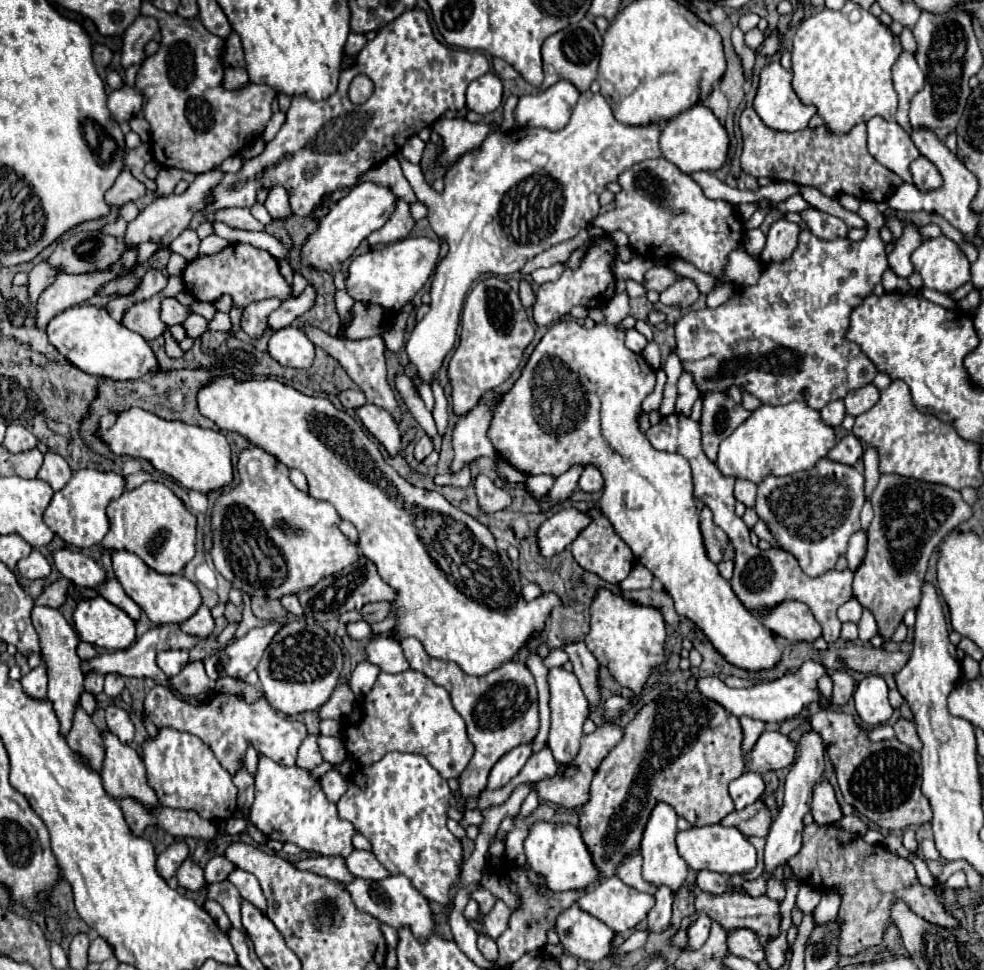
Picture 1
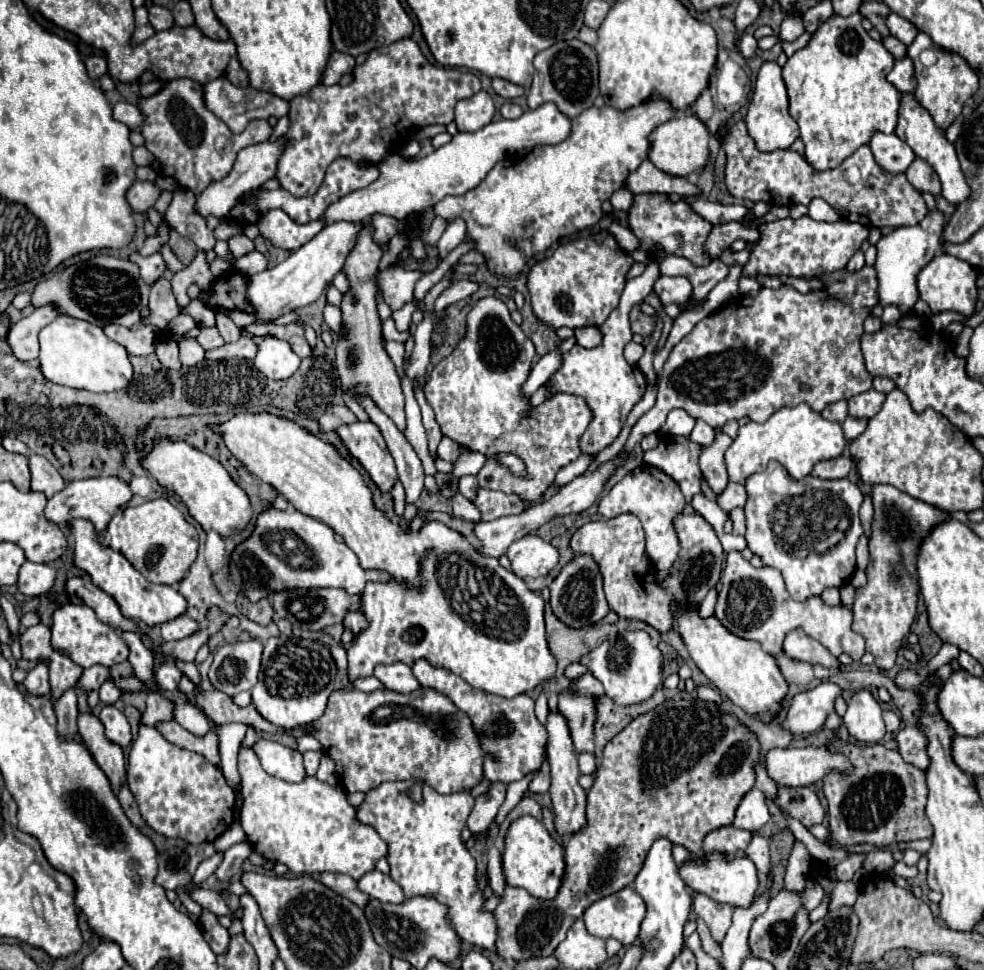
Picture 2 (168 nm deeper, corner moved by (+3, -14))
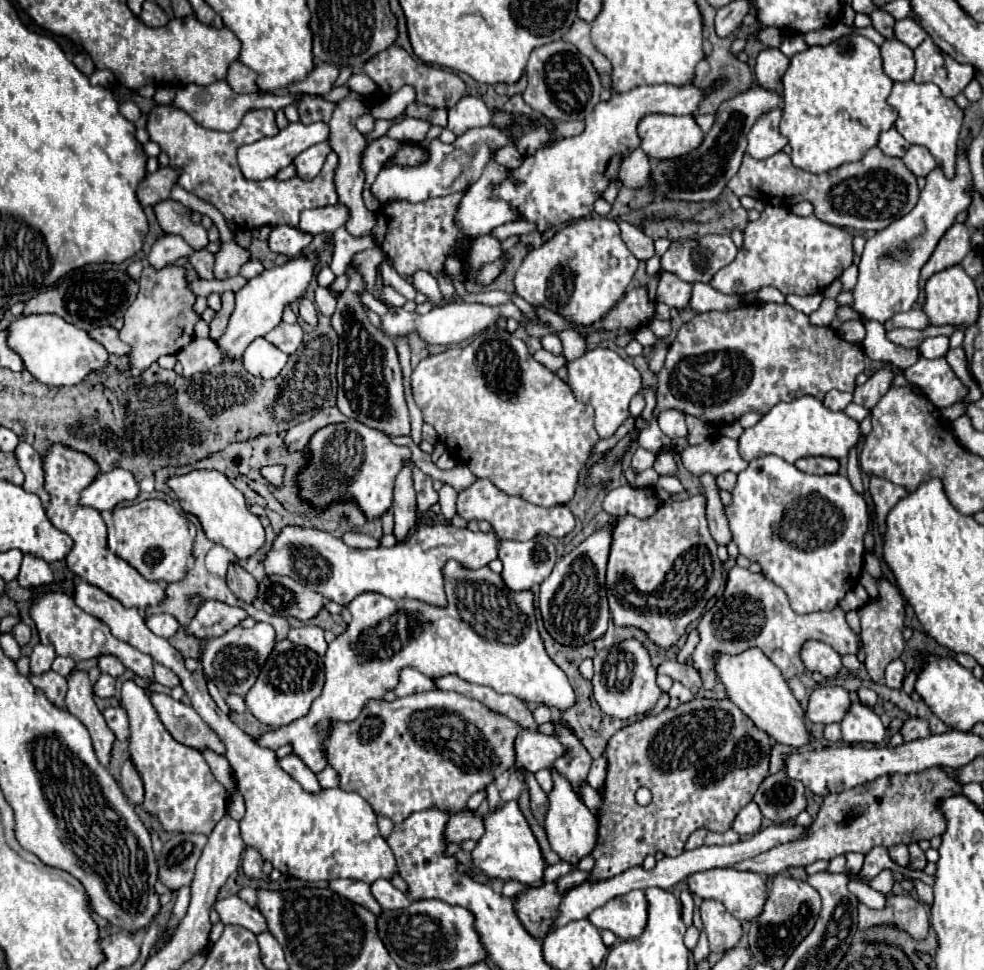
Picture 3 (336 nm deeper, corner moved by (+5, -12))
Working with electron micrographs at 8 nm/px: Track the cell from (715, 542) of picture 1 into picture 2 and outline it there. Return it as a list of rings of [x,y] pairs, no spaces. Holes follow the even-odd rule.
[[[698,512],[678,514],[672,524],[676,526],[676,536],[680,538],[680,554],[664,580],[658,580],[658,570],[646,554],[644,530],[634,514],[588,522],[574,532],[570,542],[574,554],[590,554],[600,566],[610,610],[626,620],[642,620],[660,634],[674,628],[672,604],[680,604],[684,608],[698,608],[702,604],[708,590],[718,584],[724,562],[724,550],[714,528]]]

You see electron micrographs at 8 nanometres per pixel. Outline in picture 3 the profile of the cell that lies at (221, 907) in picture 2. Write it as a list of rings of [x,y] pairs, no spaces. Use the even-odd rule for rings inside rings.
[[[238,896],[216,900],[214,910],[220,914],[224,924],[238,924],[254,934],[266,932],[266,920],[262,918],[262,914],[256,908],[252,908],[248,902],[240,900]]]

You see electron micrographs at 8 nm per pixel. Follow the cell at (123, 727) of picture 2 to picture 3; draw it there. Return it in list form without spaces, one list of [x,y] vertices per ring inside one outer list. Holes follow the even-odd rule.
[[[106,708],[104,710],[104,718],[108,728],[116,734],[118,740],[128,740],[130,732],[128,732],[128,716],[124,712],[124,708]]]

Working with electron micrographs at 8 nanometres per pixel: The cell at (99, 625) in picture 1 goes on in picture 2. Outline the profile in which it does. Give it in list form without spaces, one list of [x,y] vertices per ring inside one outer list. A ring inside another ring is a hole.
[[[66,604],[66,606],[56,608],[52,614],[50,632],[52,632],[52,640],[50,640],[52,648],[66,654],[82,668],[90,668],[94,664],[114,666],[114,664],[120,664],[128,658],[128,646],[122,640],[120,632],[116,632],[108,624],[100,622],[96,618],[94,610],[84,604]]]

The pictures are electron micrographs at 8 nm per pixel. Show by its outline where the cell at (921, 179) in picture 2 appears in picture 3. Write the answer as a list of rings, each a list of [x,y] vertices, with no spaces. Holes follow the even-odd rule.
[[[910,146],[910,150],[902,158],[902,162],[914,176],[928,176],[932,170],[938,168],[938,162],[924,146]]]

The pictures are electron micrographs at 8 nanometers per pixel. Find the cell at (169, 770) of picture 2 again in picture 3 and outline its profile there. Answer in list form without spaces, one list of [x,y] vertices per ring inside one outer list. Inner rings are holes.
[[[132,680],[122,684],[120,704],[130,718],[130,760],[146,790],[142,808],[152,814],[166,832],[198,832],[210,836],[214,826],[226,814],[226,790],[212,776],[204,756],[170,736],[144,690]]]

